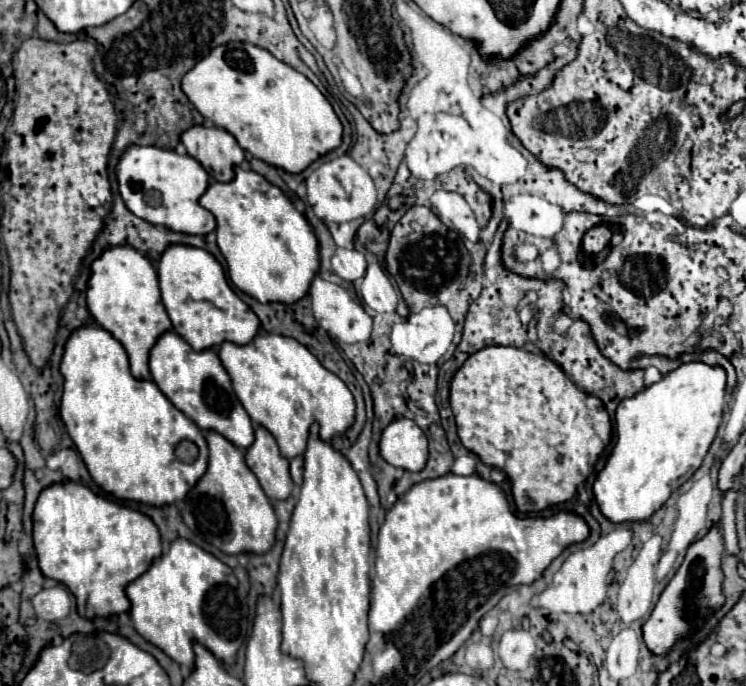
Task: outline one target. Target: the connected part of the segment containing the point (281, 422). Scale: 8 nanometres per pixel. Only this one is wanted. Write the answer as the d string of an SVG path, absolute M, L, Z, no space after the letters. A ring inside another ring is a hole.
M260 334L246 346L224 342L218 348L218 356L252 422L264 426L276 438L282 456L288 460L304 454L314 422L320 426L320 440L342 436L354 424L356 404L352 392L298 340L278 334ZM302 398L308 398L306 408L298 406Z

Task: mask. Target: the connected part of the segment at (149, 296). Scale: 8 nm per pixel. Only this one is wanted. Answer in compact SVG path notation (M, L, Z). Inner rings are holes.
M114 246L104 250L104 254L92 264L92 278L86 300L96 324L108 330L126 348L132 376L138 376L138 380L148 380L150 348L154 348L158 336L172 330L170 316L166 314L166 308L160 300L158 274L152 262L130 246Z

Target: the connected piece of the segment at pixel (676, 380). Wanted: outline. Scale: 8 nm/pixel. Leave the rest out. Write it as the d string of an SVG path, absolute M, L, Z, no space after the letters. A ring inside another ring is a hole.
M688 362L688 364L682 364L678 366L676 370L668 372L666 376L662 376L662 380L650 384L648 388L636 392L634 396L622 400L622 404L618 406L616 410L616 440L614 440L614 446L612 446L612 452L610 456L606 458L606 464L604 468L598 472L596 476L596 482L594 482L594 496L596 496L596 502L602 510L602 514L612 520L612 522L634 522L634 520L648 520L652 516L654 510L658 510L672 494L672 490L676 486L680 486L680 478L692 468L692 466L700 466L702 464L702 458L706 456L712 440L716 438L716 432L718 432L718 426L722 422L722 414L724 414L724 406L726 406L726 370L722 366L710 366L710 364L704 364L704 362Z

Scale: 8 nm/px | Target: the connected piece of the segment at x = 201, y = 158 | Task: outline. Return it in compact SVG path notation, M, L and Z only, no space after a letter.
M192 126L182 134L186 152L196 158L210 174L212 180L230 182L234 168L246 158L236 138L216 126Z

